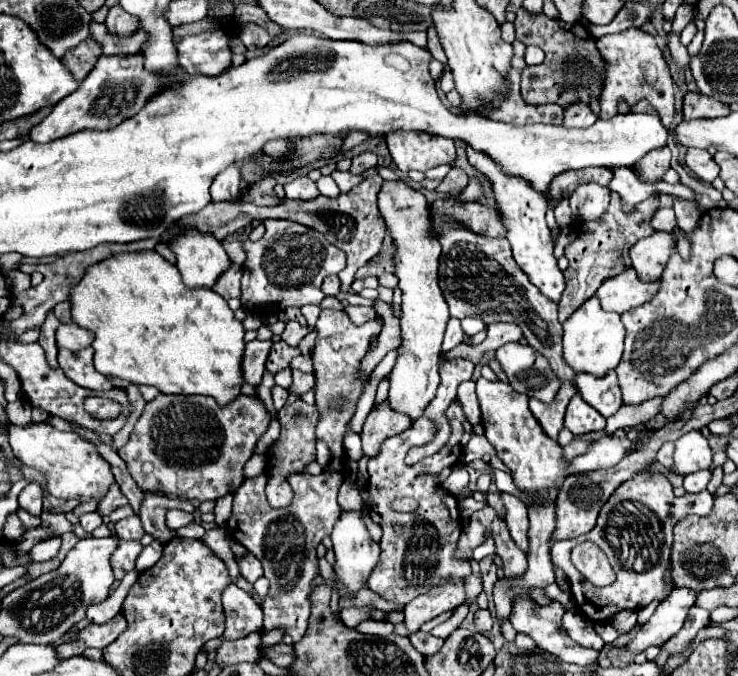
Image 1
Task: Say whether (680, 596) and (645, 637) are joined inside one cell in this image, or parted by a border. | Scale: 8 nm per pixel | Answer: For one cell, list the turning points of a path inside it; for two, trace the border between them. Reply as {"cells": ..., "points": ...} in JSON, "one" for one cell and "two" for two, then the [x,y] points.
{"cells":"one","points":[[665,620]]}

